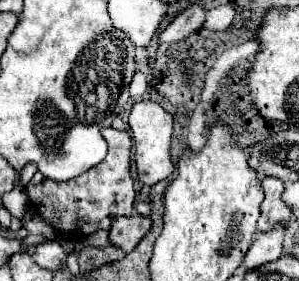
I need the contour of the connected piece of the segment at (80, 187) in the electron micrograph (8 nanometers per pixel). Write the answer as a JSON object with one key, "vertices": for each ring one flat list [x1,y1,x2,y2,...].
{"vertices":[[114,127,102,129,102,137,108,143,108,155,94,169,70,181,50,181,48,177,42,177,42,173,36,173,26,185,26,193,34,211,58,233,66,233,70,237,86,237,98,229,110,229,114,217,132,213,134,183,128,163,132,139,126,131,118,131]]}

